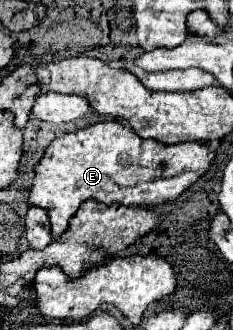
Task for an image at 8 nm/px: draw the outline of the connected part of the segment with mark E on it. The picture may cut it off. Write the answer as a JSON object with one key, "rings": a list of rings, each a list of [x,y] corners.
{"rings":[[[100,122],[84,130],[64,134],[48,146],[36,166],[34,186],[28,200],[48,212],[52,234],[54,238],[60,238],[84,200],[142,208],[156,208],[160,204],[174,202],[210,170],[214,156],[216,152],[204,142],[166,146],[154,140],[142,140],[134,130],[120,122]]]}

